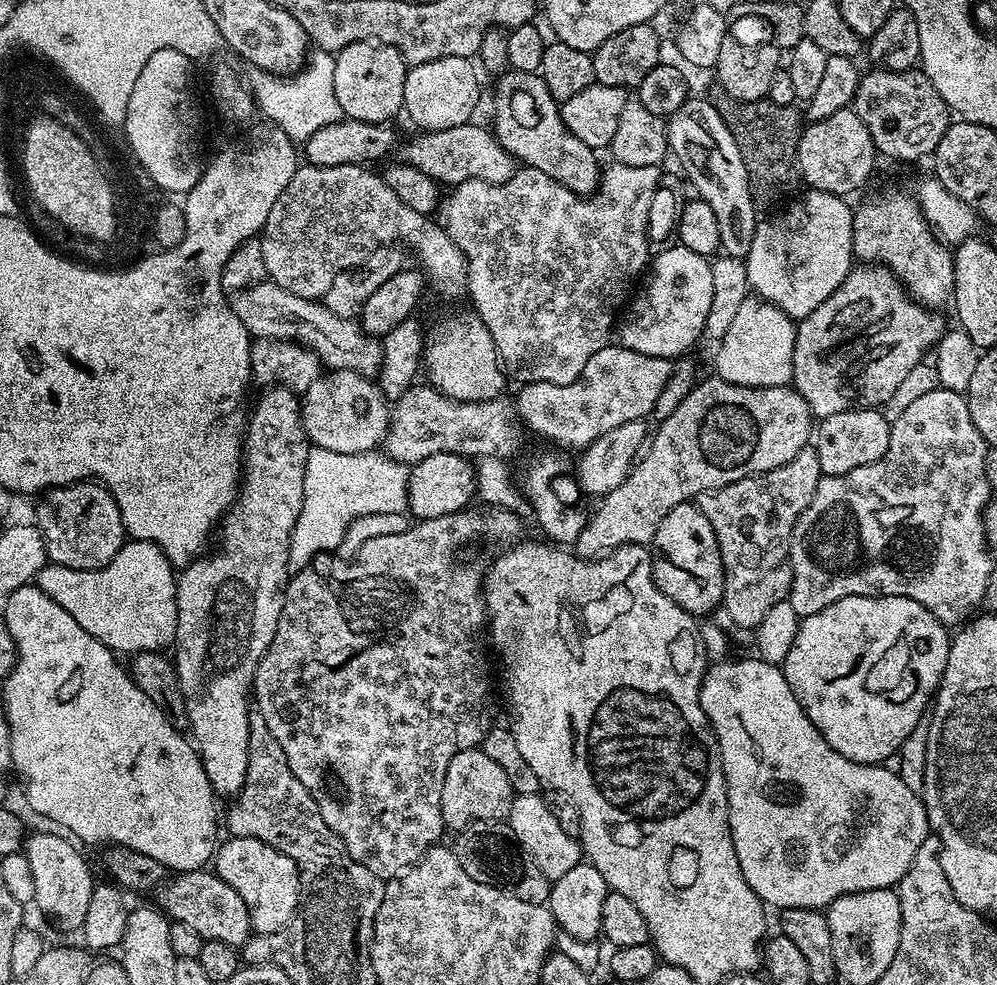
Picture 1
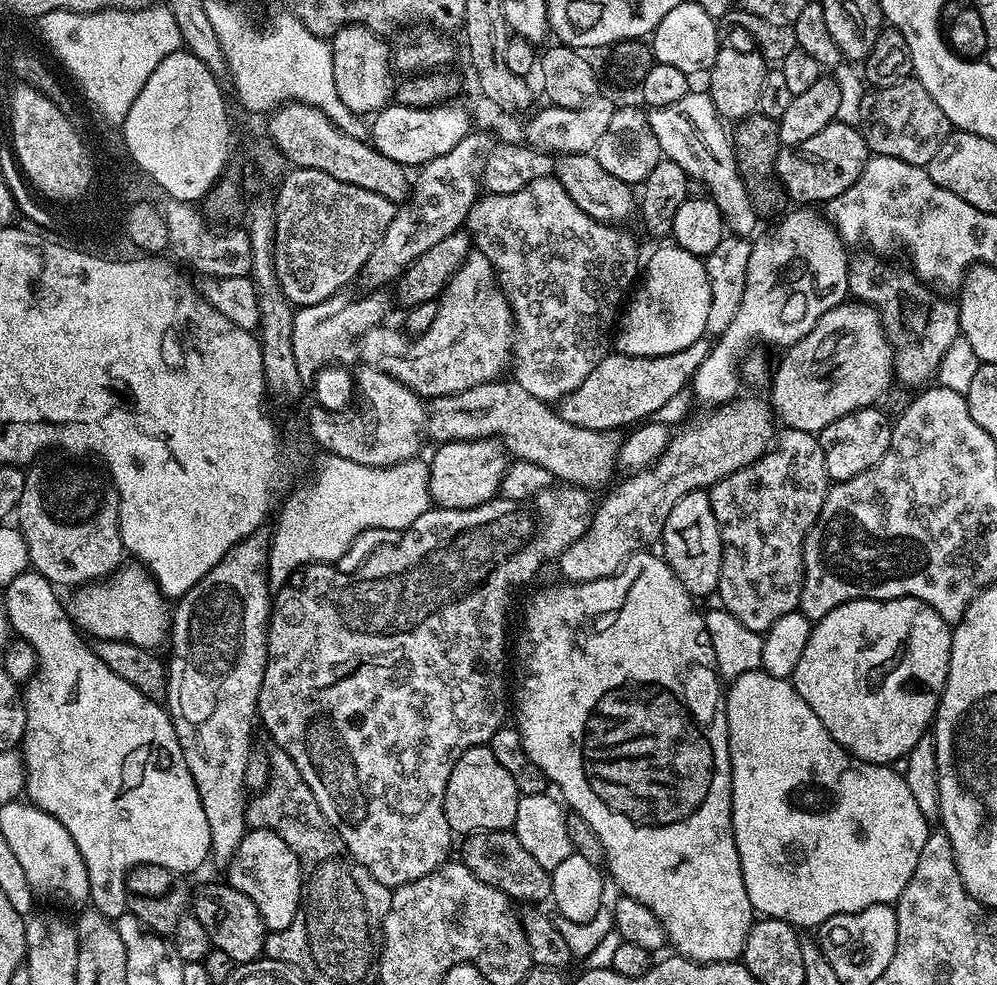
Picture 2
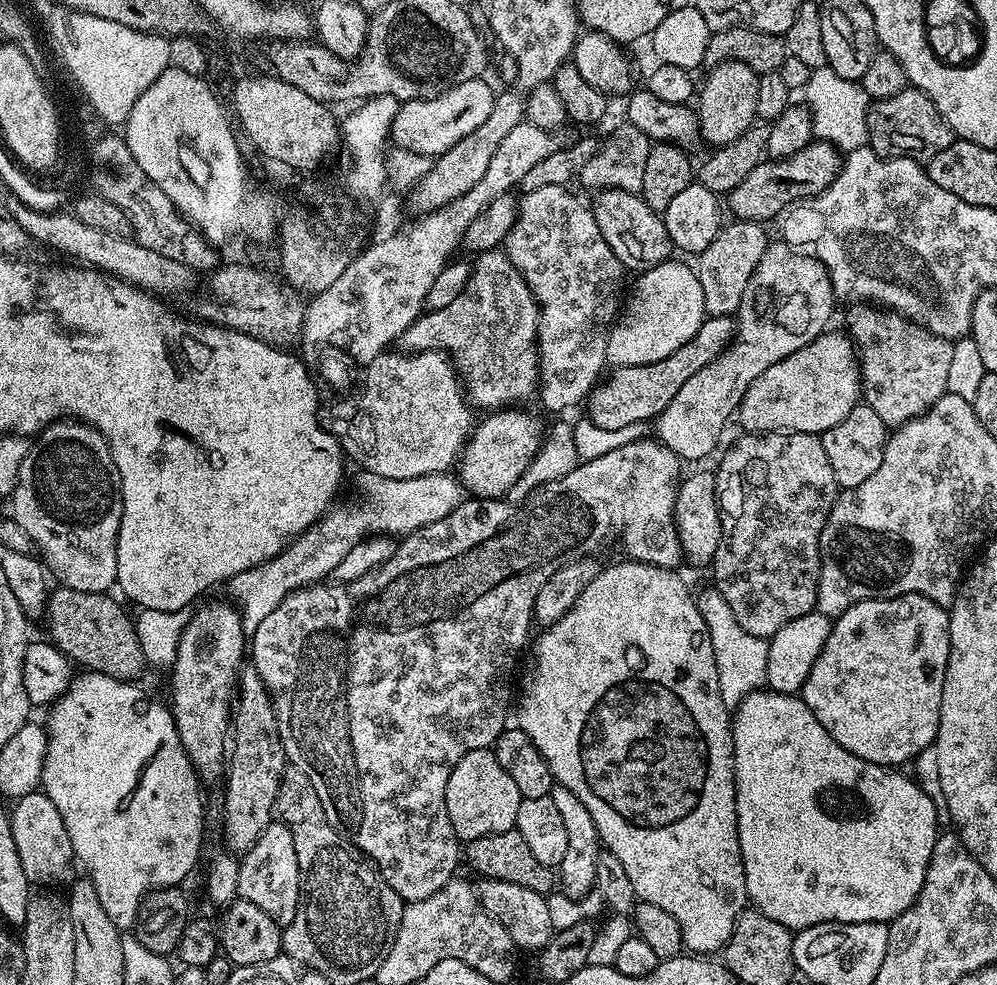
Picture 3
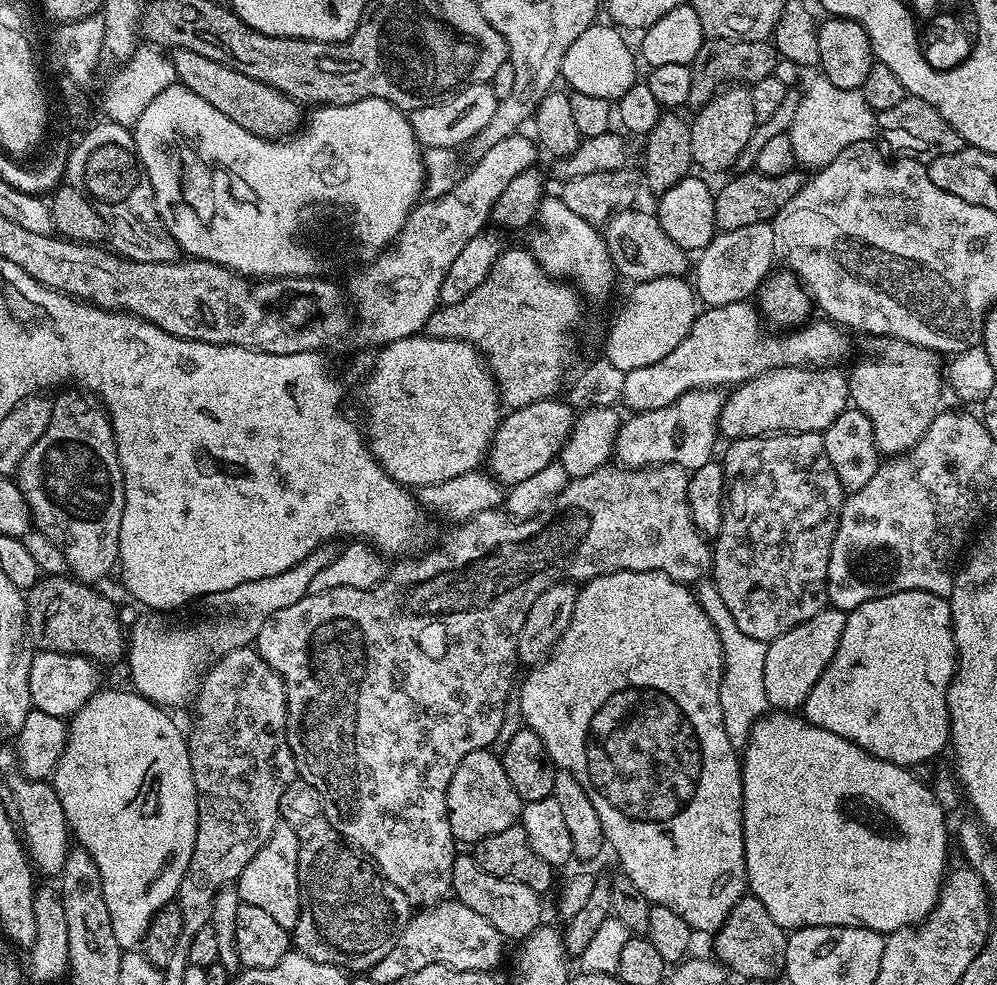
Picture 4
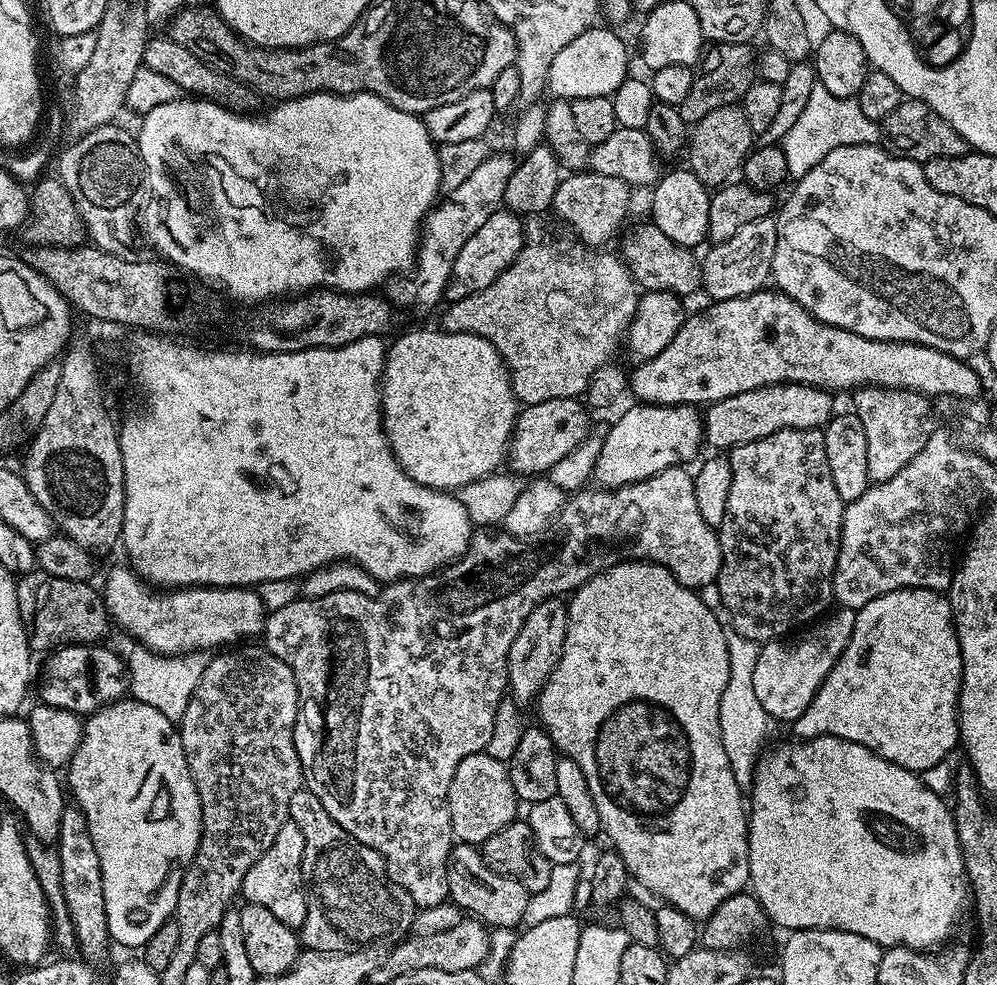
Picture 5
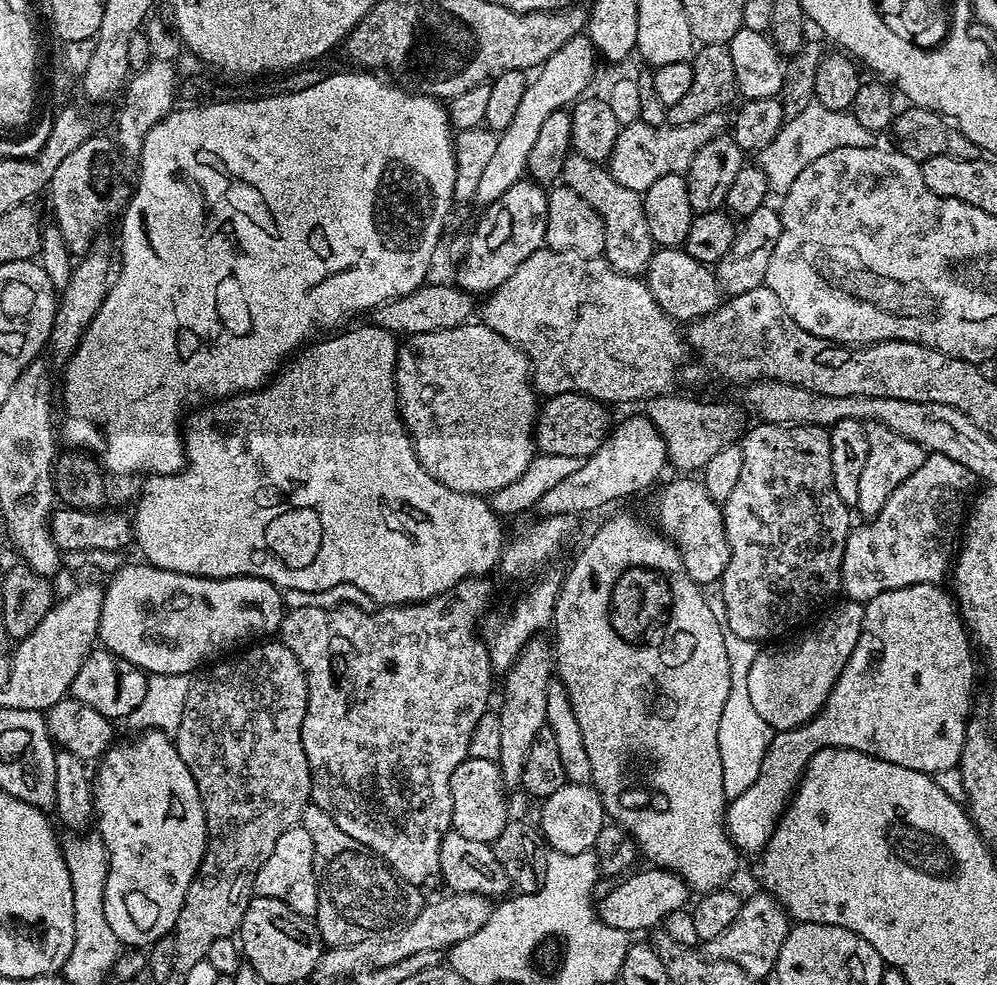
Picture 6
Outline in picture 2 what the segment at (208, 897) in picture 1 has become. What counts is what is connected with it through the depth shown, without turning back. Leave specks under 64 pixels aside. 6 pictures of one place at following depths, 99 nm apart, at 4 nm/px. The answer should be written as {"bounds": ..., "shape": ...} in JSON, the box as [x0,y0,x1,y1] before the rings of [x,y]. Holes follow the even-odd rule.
{"bounds":[190,884,269,965],"shape":[[[208,884],[200,893],[195,893],[190,904],[191,911],[202,922],[206,934],[210,934],[210,942],[213,948],[226,950],[230,954],[233,965],[249,964],[264,956],[264,943],[269,930],[264,925],[262,914],[258,914],[258,906],[246,898],[238,890],[234,890],[231,884]]]}

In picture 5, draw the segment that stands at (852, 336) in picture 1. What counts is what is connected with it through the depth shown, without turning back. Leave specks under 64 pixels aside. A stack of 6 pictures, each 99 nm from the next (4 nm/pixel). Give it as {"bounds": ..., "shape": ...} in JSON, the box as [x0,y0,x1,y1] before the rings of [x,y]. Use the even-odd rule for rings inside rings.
{"bounds":[702,384,834,450],"shape":[[[771,384],[758,390],[746,390],[707,405],[702,416],[704,438],[716,447],[713,449],[731,450],[738,444],[761,440],[783,428],[823,429],[834,415],[832,400],[833,393],[809,384]]]}

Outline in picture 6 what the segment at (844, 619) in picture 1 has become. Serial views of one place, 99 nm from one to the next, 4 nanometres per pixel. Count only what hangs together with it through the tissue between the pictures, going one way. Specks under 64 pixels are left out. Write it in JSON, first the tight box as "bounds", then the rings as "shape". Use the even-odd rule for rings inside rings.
{"bounds":[724,584,976,853],"shape":[[[911,584],[898,590],[886,590],[864,604],[858,646],[854,646],[820,711],[799,728],[777,731],[766,750],[766,758],[762,758],[762,770],[758,770],[754,786],[742,790],[738,798],[727,801],[724,827],[741,853],[763,852],[790,799],[787,791],[776,792],[776,784],[795,785],[819,748],[858,750],[894,762],[894,766],[906,766],[906,770],[929,774],[945,772],[959,765],[968,717],[973,711],[972,679],[976,676],[976,668],[972,665],[974,648],[957,601],[951,591],[943,592],[942,589],[940,584]]]}

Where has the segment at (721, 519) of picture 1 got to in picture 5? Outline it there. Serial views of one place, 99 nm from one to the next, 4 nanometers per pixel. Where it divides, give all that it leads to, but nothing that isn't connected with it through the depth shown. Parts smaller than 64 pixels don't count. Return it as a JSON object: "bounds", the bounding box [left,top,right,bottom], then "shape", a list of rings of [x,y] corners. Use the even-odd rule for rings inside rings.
{"bounds":[718,428,846,642],"shape":[[[783,428],[761,440],[736,445],[731,449],[730,459],[730,498],[726,498],[726,518],[722,518],[718,529],[722,550],[720,597],[726,612],[732,615],[731,628],[742,638],[757,642],[778,640],[787,637],[787,632],[803,629],[823,617],[833,603],[832,579],[846,501],[838,498],[834,478],[830,478],[826,442],[819,428]]]}

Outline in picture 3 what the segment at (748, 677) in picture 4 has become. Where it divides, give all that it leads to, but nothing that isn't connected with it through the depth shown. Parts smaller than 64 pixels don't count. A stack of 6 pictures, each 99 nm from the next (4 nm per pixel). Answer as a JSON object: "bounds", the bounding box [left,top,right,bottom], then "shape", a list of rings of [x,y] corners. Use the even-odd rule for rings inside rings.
{"bounds":[695,586,768,710],"shape":[[[714,586],[705,592],[695,593],[698,614],[706,622],[710,634],[710,646],[714,646],[714,662],[718,666],[718,690],[722,690],[722,702],[734,710],[752,692],[759,692],[766,684],[766,662],[768,661],[768,640],[763,636],[750,634],[742,622],[738,622],[734,610],[730,610],[726,598]]]}

